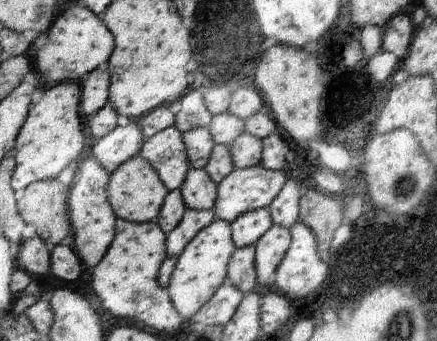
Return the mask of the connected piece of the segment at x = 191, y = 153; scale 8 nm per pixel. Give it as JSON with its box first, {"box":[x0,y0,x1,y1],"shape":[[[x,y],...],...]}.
{"box":[183,127,217,169],"shape":[[[196,127],[184,132],[183,141],[192,168],[205,169],[217,145],[209,127]]]}

